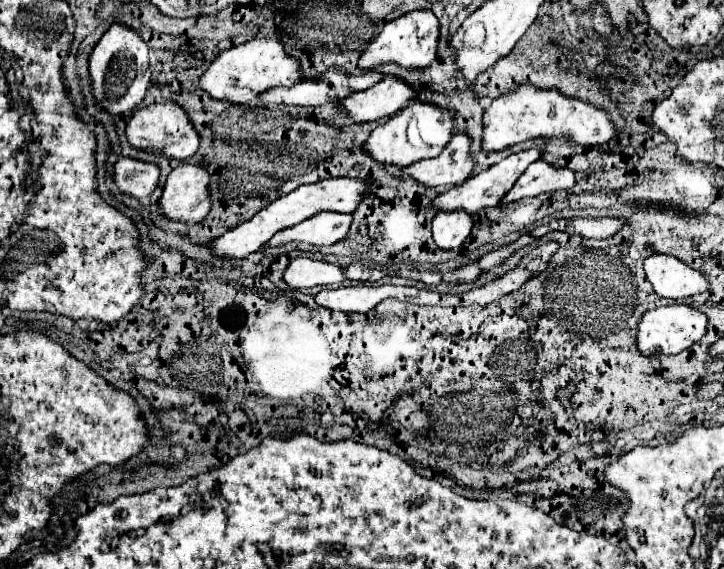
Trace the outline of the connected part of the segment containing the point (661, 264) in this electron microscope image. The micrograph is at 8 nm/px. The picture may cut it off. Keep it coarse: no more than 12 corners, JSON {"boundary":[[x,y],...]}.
{"boundary":[[675,256],[643,264],[655,294],[675,300],[707,290],[707,278]]}

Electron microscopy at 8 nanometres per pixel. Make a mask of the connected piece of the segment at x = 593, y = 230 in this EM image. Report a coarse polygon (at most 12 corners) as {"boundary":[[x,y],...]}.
{"boundary":[[575,218],[569,224],[581,238],[611,238],[623,219]]}

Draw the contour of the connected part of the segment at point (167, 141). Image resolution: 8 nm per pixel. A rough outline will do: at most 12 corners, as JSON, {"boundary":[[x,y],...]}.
{"boundary":[[157,102],[125,128],[133,148],[187,160],[199,136],[183,108]]}

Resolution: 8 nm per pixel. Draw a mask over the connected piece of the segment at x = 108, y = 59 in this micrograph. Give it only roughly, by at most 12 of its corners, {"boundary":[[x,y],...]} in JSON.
{"boundary":[[111,24],[89,54],[97,106],[131,114],[151,84],[147,44]]}

